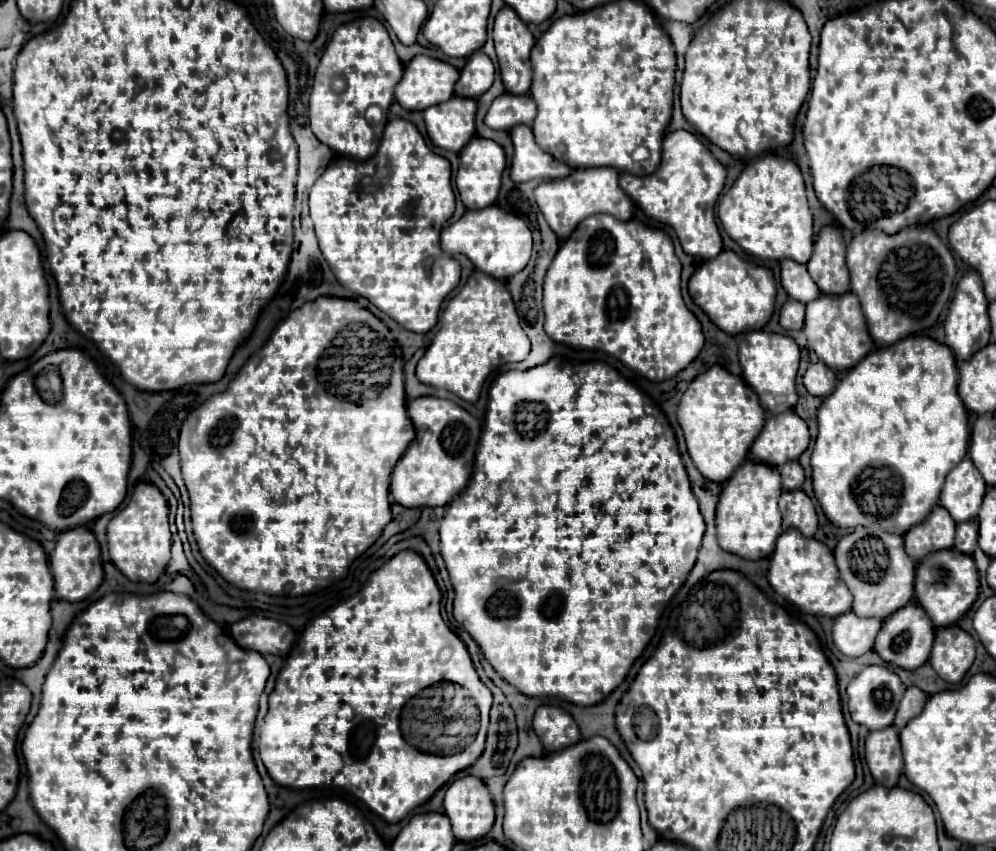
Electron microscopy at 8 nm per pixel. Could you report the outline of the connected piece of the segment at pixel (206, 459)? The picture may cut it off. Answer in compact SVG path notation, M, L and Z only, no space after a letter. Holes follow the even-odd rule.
M318 297L316 301L304 303L300 309L296 309L296 317L290 313L288 317L283 319L272 333L268 345L264 345L260 351L256 351L250 361L240 369L240 373L236 375L236 379L230 383L228 391L212 395L206 403L200 405L200 409L194 409L182 429L180 429L178 439L178 452L180 461L182 461L182 477L186 483L186 489L190 493L190 507L192 507L192 527L194 527L194 537L198 541L200 553L202 557L232 585L246 589L246 591L262 591L268 595L304 595L308 591L312 591L320 581L324 579L334 579L340 571L348 569L348 565L360 557L382 533L382 529L390 523L392 515L390 515L390 473L396 465L396 461L402 457L402 453L406 451L408 443L412 443L414 439L414 427L412 421L408 419L406 413L406 395L404 395L404 373L402 359L396 359L392 367L356 367L356 357L346 357L338 353L336 347L330 347L334 337L346 329L346 325L350 323L362 323L370 329L374 329L380 337L388 339L388 327L376 319L372 313L368 313L368 309L361 307L354 299L332 299L332 297ZM332 361L346 361L346 371L348 373L356 373L358 383L362 381L362 387L368 389L368 383L372 383L372 389L380 389L380 393L376 391L376 397L372 399L360 399L358 403L350 403L350 401L342 401L338 397L334 397L334 389L360 389L360 385L354 385L356 379L348 379L348 383L352 385L344 385L342 379L334 379L334 375L330 377L322 377L322 373L342 373L336 371L336 367L332 365ZM350 405L362 405L358 413L350 415L350 413L342 413L344 407Z

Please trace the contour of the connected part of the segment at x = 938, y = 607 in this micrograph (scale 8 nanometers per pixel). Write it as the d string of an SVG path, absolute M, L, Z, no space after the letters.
M956 549L936 551L926 555L916 569L916 599L928 611L936 627L954 625L978 597L978 569L970 555L960 555Z

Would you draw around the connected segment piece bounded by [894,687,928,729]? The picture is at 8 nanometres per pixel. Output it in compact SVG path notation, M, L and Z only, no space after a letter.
M908 687L906 693L904 693L904 697L902 697L902 701L900 701L894 725L898 729L902 729L910 719L914 719L922 711L926 699L928 699L928 695L924 691L920 691L918 687Z

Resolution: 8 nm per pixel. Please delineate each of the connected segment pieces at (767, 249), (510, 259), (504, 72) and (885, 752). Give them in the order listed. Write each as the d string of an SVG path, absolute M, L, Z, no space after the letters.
M770 153L756 157L746 165L730 191L722 195L718 217L730 239L760 259L792 259L796 263L808 263L812 255L812 215L802 173L794 161Z
M490 205L480 211L466 211L456 223L442 229L440 243L444 253L462 253L474 263L476 270L484 271L496 279L508 279L522 271L532 253L532 233L526 223L498 205Z
M506 5L496 15L492 37L494 37L494 45L496 45L496 55L498 55L500 77L504 81L506 91L514 93L514 95L524 95L532 83L532 67L530 67L530 49L534 47L532 33L528 31L526 23L516 15L516 11L512 11L512 7Z
M894 727L870 731L870 735L866 737L866 763L878 785L884 787L896 785L904 763L898 731Z

